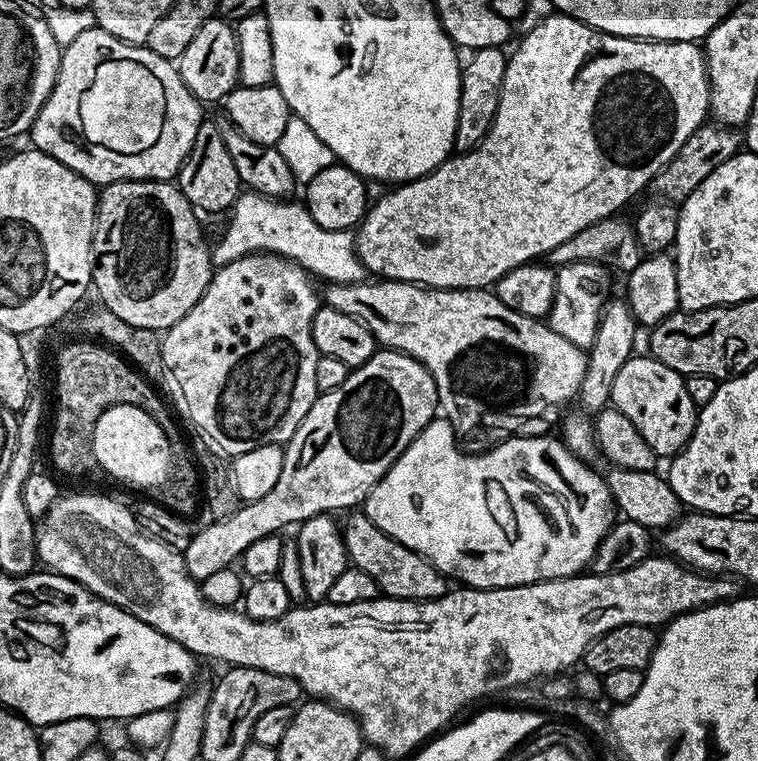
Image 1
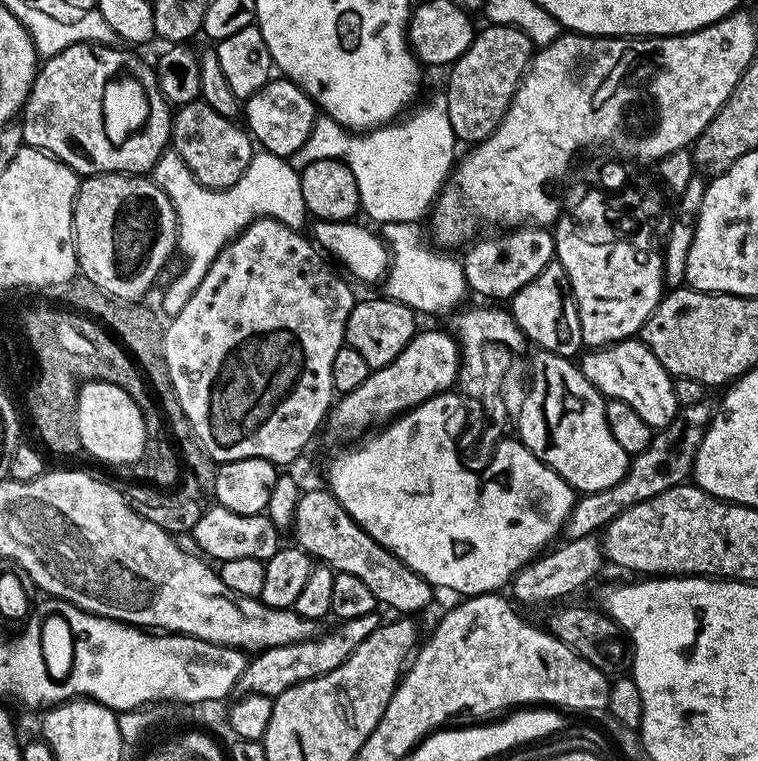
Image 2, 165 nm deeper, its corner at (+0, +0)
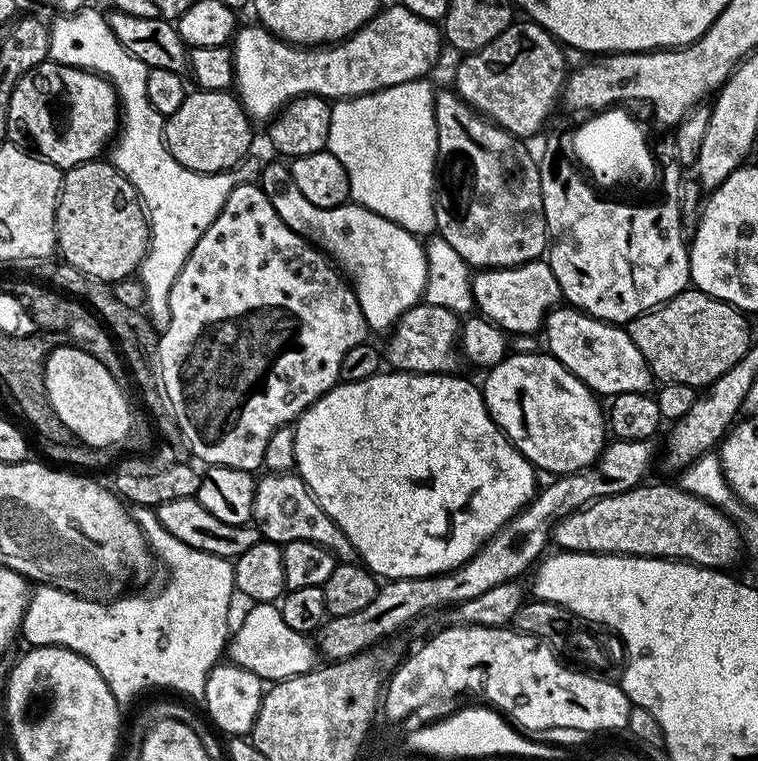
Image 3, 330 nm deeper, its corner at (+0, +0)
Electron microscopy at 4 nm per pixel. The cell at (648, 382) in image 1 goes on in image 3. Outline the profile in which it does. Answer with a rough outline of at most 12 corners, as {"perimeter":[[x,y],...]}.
{"perimeter":[[571,306],[542,336],[597,397],[654,384],[627,327]]}

